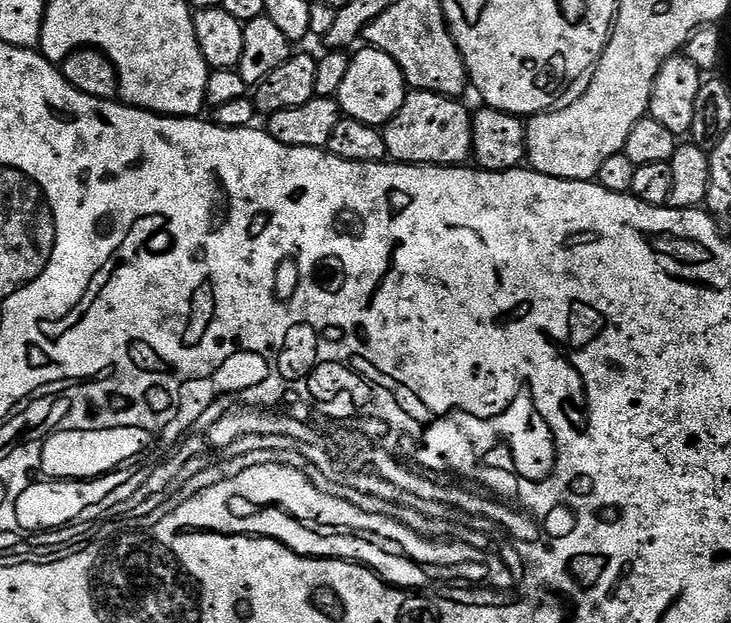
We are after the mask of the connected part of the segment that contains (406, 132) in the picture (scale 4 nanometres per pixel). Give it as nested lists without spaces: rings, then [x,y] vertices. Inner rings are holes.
[[[409,91],[394,118],[383,125],[387,159],[398,164],[464,166],[472,154],[472,118],[459,99],[433,92]]]

